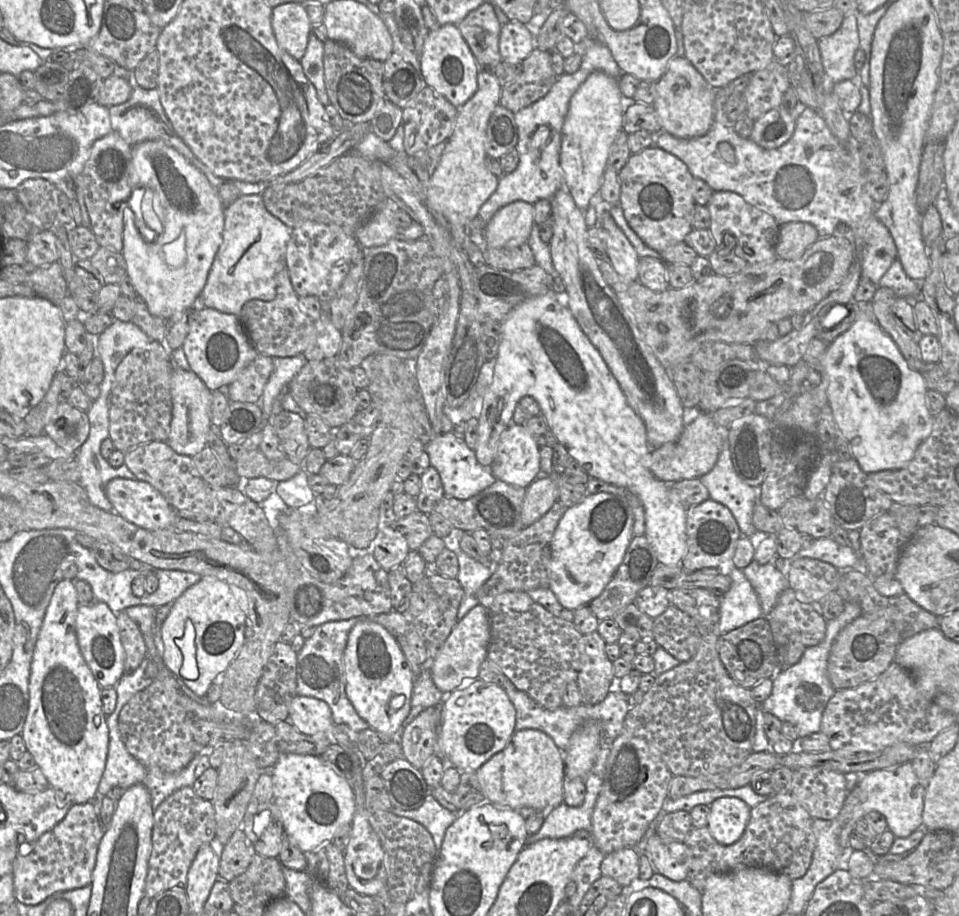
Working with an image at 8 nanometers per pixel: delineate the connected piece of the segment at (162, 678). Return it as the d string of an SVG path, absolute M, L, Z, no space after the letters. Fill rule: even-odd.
M152 631L143 635L147 657L159 665L159 674L144 690L136 693L121 709L118 727L127 751L147 768L158 767L164 772L177 772L195 756L190 714L182 705L177 677L163 663Z

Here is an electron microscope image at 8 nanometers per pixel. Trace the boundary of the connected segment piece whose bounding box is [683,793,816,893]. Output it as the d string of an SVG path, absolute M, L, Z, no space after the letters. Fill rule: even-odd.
M785 793L772 794L765 801L751 808L750 819L742 837L731 845L718 843L707 826L701 828L693 827L685 841L683 841L689 851L689 872L686 880L702 893L709 876L745 867L767 868L781 873L791 880L801 878L810 866L816 846L812 823L813 818L801 804L790 793Z

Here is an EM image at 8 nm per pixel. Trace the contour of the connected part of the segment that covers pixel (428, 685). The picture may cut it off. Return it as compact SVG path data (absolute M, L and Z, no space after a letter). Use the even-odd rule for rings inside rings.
M422 670L414 679L410 712L392 738L401 745L404 728L425 709L441 704L442 699L443 693L435 686L430 670Z

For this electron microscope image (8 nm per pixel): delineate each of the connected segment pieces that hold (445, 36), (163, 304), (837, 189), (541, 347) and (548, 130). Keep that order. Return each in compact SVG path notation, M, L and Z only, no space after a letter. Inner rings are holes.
M456 24L440 25L436 30L428 32L421 55L421 74L427 86L444 96L452 105L460 108L477 91L479 71L480 67Z
M148 140L132 147L129 185L131 189L147 188L154 193L162 211L164 228L156 239L146 240L147 226L141 222L140 232L127 201L124 210L122 249L126 275L130 278L137 296L145 302L149 313L167 320L191 306L201 294L222 242L225 207L219 198L217 188L210 184L207 177L174 147L161 140Z
M716 95L713 124L705 135L679 138L662 130L656 135L654 145L683 161L694 178L702 179L714 191L731 191L741 195L749 204L773 216L779 225L808 222L817 229L820 237L830 236L838 228L851 231L856 259L861 267L861 279L869 279L879 287L881 278L898 258L898 251L891 233L875 216L877 204L864 189L866 171L858 156L858 145L853 140L849 145L842 144L832 134L820 112L803 106L797 113L791 138L779 148L764 149L750 138L743 138L736 133L734 123L724 112L724 103L728 97ZM722 142L732 145L736 157L734 164L727 163L721 157L718 146Z
M550 289L545 294L536 296L530 299L527 299L517 305L511 312L503 319L501 322L501 340L499 344L499 349L495 357L495 366L494 366L494 375L493 381L489 388L487 389L483 405L478 419L478 441L475 447L475 455L477 461L485 468L490 470L490 466L494 461L496 455L498 442L503 431L512 423L512 418L514 415L515 408L519 401L525 397L531 396L534 398L540 406L541 415L545 418L549 429L553 432L557 438L558 443L563 444L568 449L568 452L573 460L579 463L587 474L591 478L600 479L606 483L624 487L634 493L642 502L645 510L645 536L651 544L657 560L664 565L673 567L681 566L681 562L686 553L686 516L687 508L681 503L678 496L672 490L672 483L666 483L662 480L657 479L650 470L650 456L652 446L648 442L646 427L643 420L635 413L635 411L629 406L626 397L611 373L606 362L602 358L599 351L591 343L587 335L582 331L577 320L569 310L567 306L562 301L562 298L559 298L556 293Z
M587 37L577 45L577 51L582 55L582 63L577 72L562 74L544 97L514 113L518 128L518 143L515 148L519 154L519 164L513 172L499 178L497 189L469 224L472 243L483 251L487 247L486 226L498 210L515 201L524 201L534 205L539 200L552 199L564 185L563 170L560 165L562 128L570 99L576 90L593 71L602 71L615 78L623 74L604 43L594 42Z

